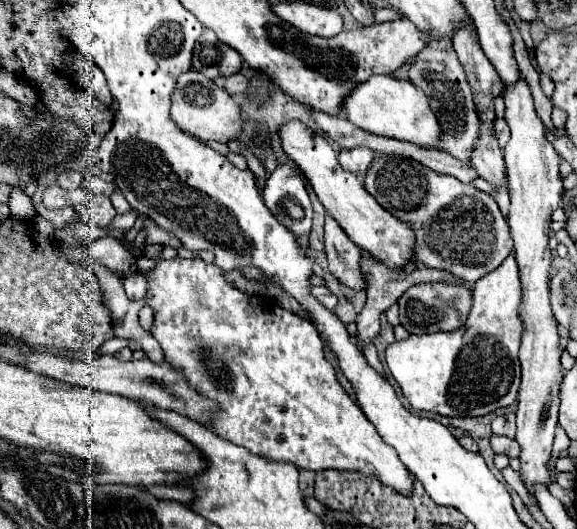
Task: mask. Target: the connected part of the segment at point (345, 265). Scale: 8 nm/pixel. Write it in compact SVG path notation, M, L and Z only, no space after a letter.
M328 215L324 225L324 243L328 257L328 271L348 289L366 289L366 279L360 271L360 249L348 239L342 227Z

